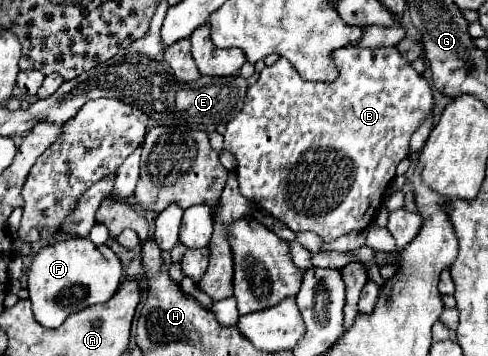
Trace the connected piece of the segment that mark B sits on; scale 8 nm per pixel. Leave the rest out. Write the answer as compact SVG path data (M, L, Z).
M350 46L350 48L342 48L334 54L334 62L338 66L338 80L334 82L308 82L302 80L300 74L294 70L294 66L286 60L280 58L274 66L266 66L258 78L258 82L248 88L246 94L246 102L242 112L228 122L226 132L224 132L224 148L228 152L232 152L238 160L236 172L238 172L238 182L240 182L240 192L250 198L256 206L268 210L274 218L278 218L280 222L284 222L288 228L292 228L294 232L316 232L324 238L324 242L332 242L344 234L350 234L354 230L366 230L372 222L374 216L384 200L384 192L390 186L390 182L396 176L396 166L402 158L406 158L410 154L410 136L418 130L418 126L424 122L424 118L432 112L434 108L434 100L432 100L432 90L430 84L426 82L424 76L420 76L410 62L398 52L398 48L360 48L360 46Z

